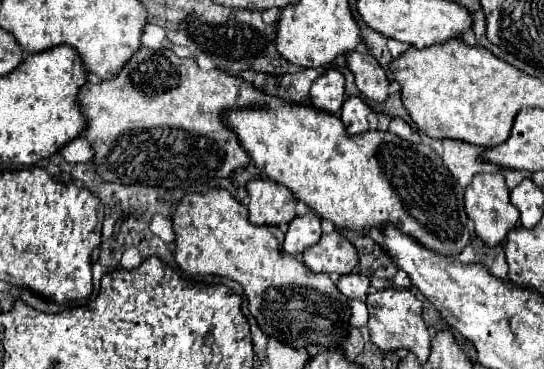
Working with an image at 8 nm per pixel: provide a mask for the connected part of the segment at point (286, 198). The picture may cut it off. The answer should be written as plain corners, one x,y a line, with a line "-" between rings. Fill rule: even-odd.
250,180
246,184
250,196
250,222
252,224
288,224
296,212
296,198
282,184
272,180

